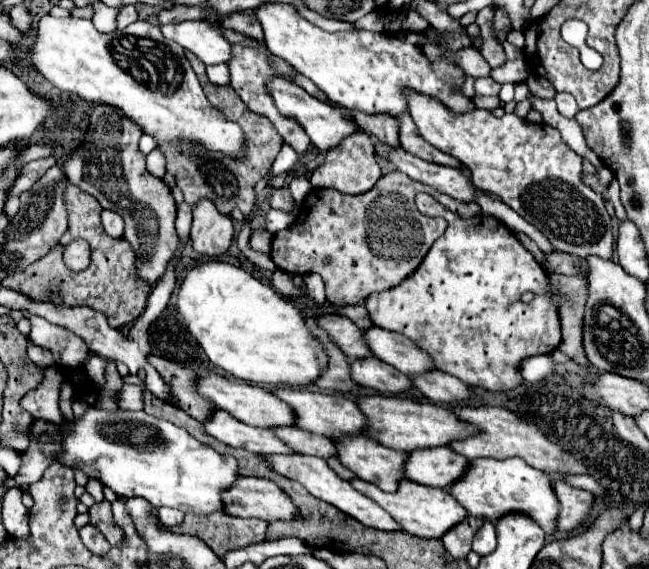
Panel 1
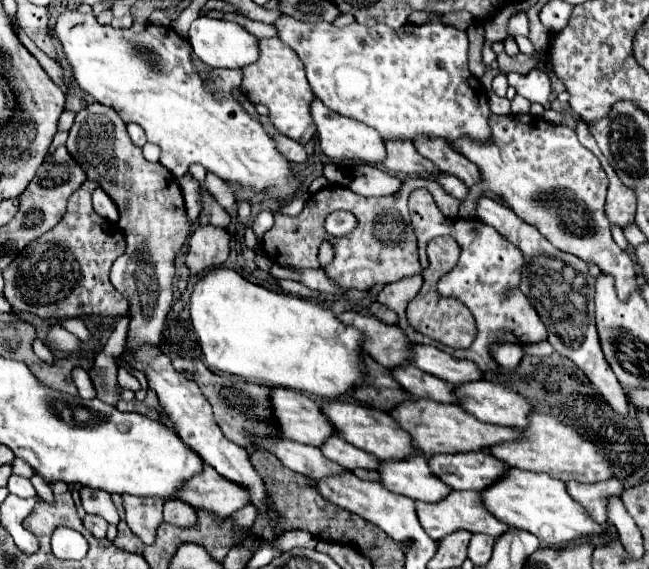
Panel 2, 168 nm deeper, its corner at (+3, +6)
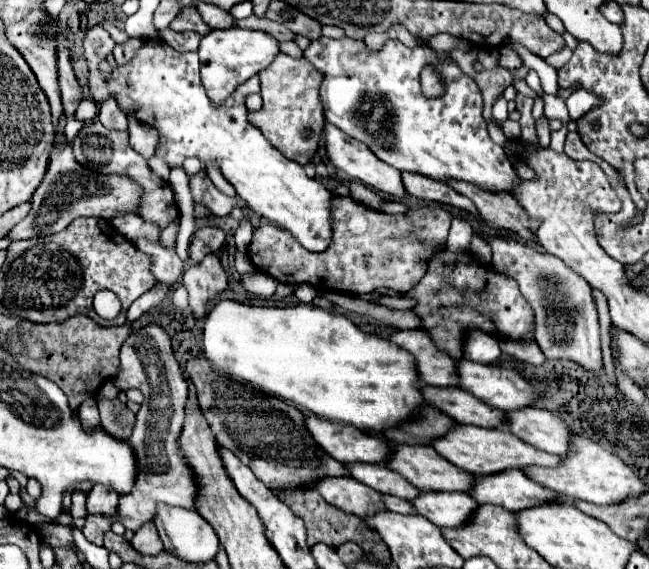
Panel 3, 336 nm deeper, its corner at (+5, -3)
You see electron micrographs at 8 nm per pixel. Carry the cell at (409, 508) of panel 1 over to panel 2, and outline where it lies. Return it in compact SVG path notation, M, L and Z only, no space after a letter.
M450 492L450 496L446 496L444 500L440 500L436 504L416 502L416 508L418 508L418 518L420 518L422 528L434 540L442 540L444 536L458 532L458 530L466 530L470 534L488 534L492 538L498 538L510 530L508 524L500 522L494 514L486 512L480 492Z

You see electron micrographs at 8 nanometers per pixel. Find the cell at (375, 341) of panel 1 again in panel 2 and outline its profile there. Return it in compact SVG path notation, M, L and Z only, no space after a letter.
M416 344L412 346L412 354L414 354L412 358L414 366L424 368L424 372L434 374L450 384L466 384L466 382L484 378L482 370L474 362L454 358L448 352L438 350L436 346Z

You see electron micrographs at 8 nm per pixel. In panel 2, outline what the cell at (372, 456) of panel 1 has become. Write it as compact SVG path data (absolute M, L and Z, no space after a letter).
M414 456L410 460L390 460L382 462L380 468L382 486L394 494L408 496L420 502L438 502L446 498L452 488L446 486L438 476L432 474L428 462L422 456Z

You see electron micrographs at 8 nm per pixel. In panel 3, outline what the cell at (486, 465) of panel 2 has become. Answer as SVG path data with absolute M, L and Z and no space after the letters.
M504 469L504 473L492 473L492 477L476 477L468 495L472 495L476 503L492 503L508 511L564 499L558 493L530 481L524 473L520 473L520 469Z

